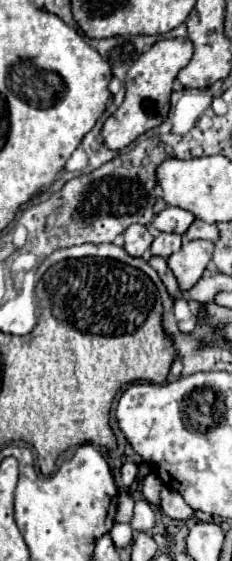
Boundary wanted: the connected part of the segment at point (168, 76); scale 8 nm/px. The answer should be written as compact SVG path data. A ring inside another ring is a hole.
M188 37L178 39L162 39L154 43L146 53L138 57L138 61L130 67L126 75L126 97L122 105L116 109L114 115L110 115L102 125L102 137L108 149L120 151L128 147L138 135L146 133L148 129L158 127L170 111L170 93L172 83L182 67L188 65L192 59L192 41Z

